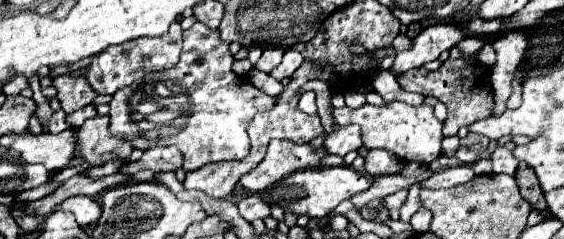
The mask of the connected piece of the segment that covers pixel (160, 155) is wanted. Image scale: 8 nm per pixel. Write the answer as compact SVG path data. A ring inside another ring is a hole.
M166 146L166 148L152 148L152 150L146 150L142 154L140 160L136 162L128 162L122 172L124 174L136 174L140 170L152 170L152 172L168 172L168 170L178 170L182 168L182 162L184 162L184 156L182 152L176 148L176 146Z

